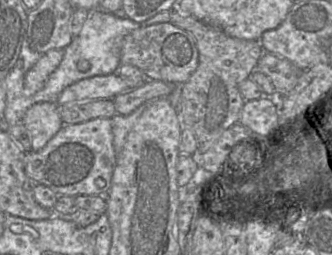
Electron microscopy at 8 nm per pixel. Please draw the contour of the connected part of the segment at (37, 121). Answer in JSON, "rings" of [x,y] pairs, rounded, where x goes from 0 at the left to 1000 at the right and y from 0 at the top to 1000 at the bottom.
{"rings":[[[154,400],[93,416],[69,463],[69,486],[90,522],[99,596],[123,588],[193,490],[175,408]]]}

